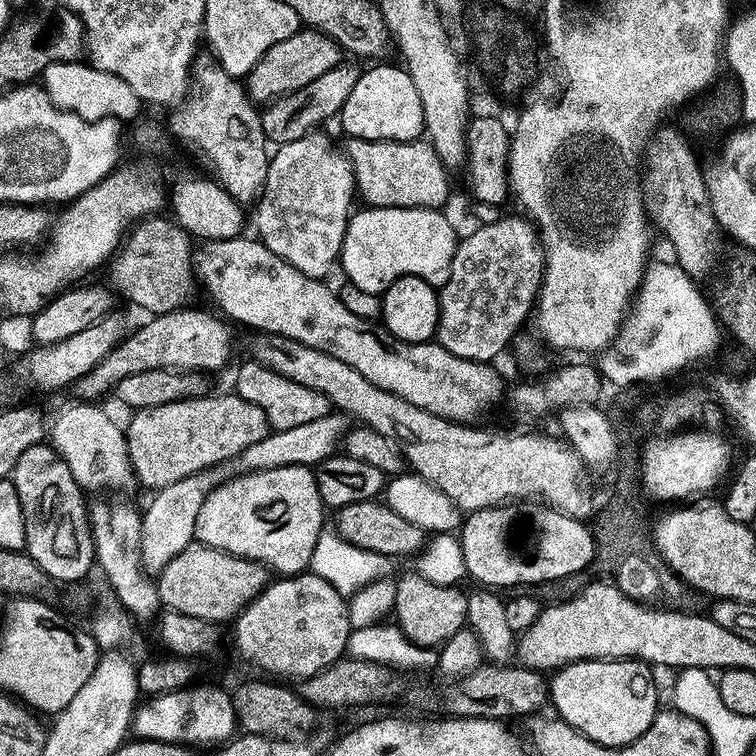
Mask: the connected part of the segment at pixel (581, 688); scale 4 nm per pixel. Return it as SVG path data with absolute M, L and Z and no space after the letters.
M635 658L622 660L580 660L567 664L551 677L550 704L556 707L559 719L565 720L571 728L594 742L605 744L608 748L620 748L632 744L650 726L656 717L656 684L652 681L649 665Z

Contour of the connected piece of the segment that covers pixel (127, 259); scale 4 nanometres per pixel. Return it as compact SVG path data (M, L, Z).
M157 214L141 220L127 233L126 239L121 243L118 251L110 261L112 267L111 287L132 304L145 308L148 314L173 312L175 308L185 307L192 296L194 285L194 240L185 228L180 227L175 219L167 215Z

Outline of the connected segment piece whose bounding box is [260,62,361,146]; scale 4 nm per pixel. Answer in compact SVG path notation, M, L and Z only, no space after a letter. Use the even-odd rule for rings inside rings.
M341 62L334 70L326 70L326 74L322 74L322 78L314 78L314 82L309 82L306 86L263 105L260 121L265 141L279 146L286 142L298 142L306 134L317 131L323 120L328 120L331 116L333 119L342 110L346 98L350 98L350 90L354 90L354 86L358 82L360 74L359 67L355 68L348 62Z

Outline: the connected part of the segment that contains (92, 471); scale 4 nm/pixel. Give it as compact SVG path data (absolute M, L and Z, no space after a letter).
M75 402L62 407L53 418L51 417L48 426L48 438L51 447L57 455L67 462L74 480L78 482L80 488L86 492L91 490L104 490L110 487L114 490L128 490L133 485L137 485L137 478L129 460L127 435L120 427L100 408L99 405L90 402Z

